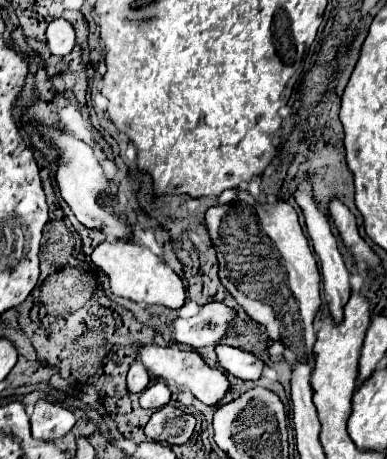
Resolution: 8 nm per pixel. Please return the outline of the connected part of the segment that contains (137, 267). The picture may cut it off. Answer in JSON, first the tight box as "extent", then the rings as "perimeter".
{"extent":[90,240,186,308],"perimeter":[[[106,240],[94,248],[90,262],[96,270],[110,278],[110,290],[116,296],[130,298],[138,304],[162,304],[168,308],[180,308],[184,304],[186,292],[178,274],[136,240]]]}

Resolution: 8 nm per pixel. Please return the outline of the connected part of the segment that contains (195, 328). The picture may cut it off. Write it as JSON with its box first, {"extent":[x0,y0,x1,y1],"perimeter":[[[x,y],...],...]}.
{"extent":[170,302,234,348],"perimeter":[[[208,302],[200,308],[196,316],[176,318],[170,322],[170,332],[178,344],[188,348],[204,348],[218,344],[228,330],[228,322],[234,318],[234,310],[220,304]]]}

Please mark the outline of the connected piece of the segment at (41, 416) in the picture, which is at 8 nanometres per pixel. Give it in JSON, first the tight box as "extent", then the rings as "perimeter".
{"extent":[30,400,76,442],"perimeter":[[[38,400],[34,406],[34,412],[30,416],[32,424],[32,438],[36,440],[46,440],[46,442],[56,442],[58,438],[66,436],[76,418],[70,410],[52,404],[48,400]]]}

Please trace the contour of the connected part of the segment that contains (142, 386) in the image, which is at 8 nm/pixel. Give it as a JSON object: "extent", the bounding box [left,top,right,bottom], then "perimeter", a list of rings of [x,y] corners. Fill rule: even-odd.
{"extent":[126,362,148,394],"perimeter":[[[134,362],[132,366],[130,366],[130,370],[128,370],[128,376],[126,376],[126,384],[128,384],[128,392],[132,392],[132,394],[138,394],[138,392],[142,392],[142,390],[146,390],[146,386],[148,386],[148,372],[146,372],[146,368],[140,364],[140,362]]]}

